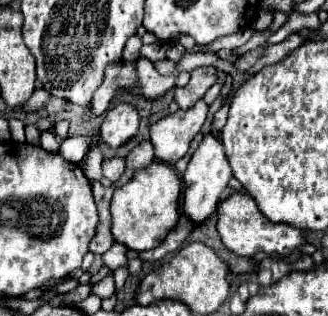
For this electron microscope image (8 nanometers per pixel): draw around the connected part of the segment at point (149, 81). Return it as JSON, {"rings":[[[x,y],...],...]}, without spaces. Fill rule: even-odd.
{"rings":[[[148,58],[138,60],[138,88],[142,90],[144,98],[150,98],[150,100],[158,98],[166,90],[170,90],[174,86],[174,82],[176,80],[170,80],[168,76],[162,76],[154,68],[154,62],[150,62]]]}

